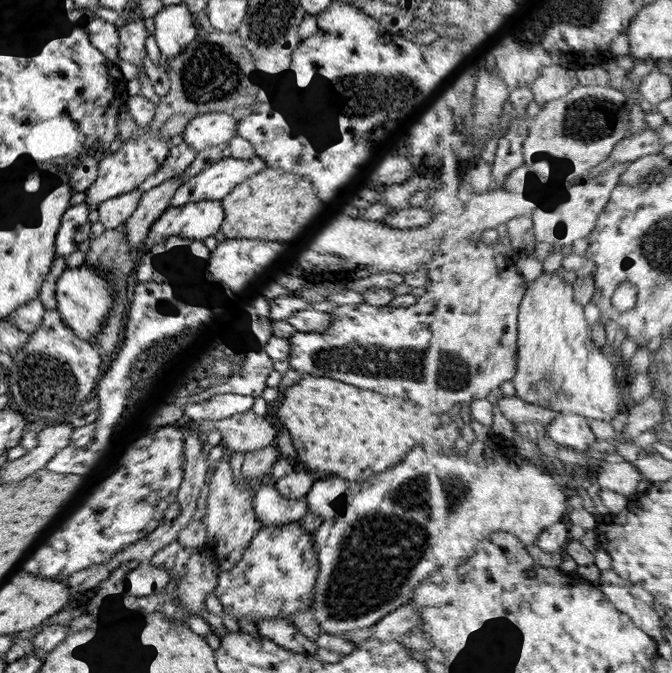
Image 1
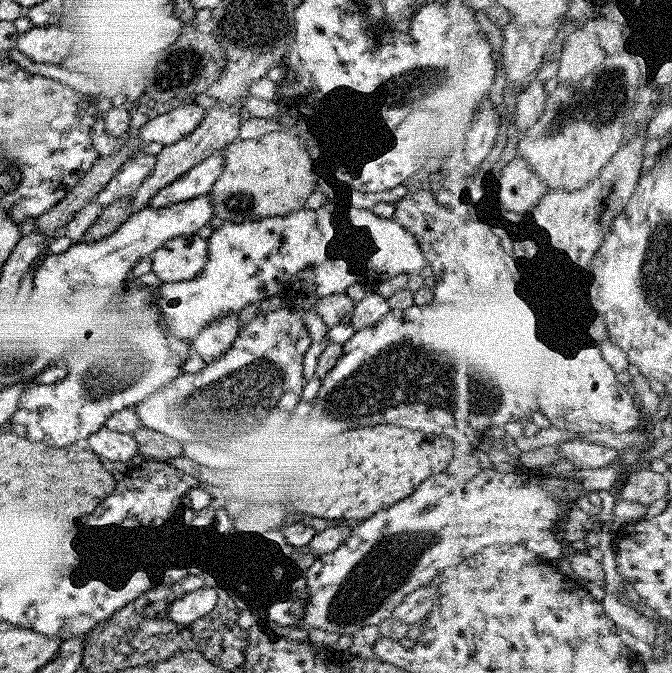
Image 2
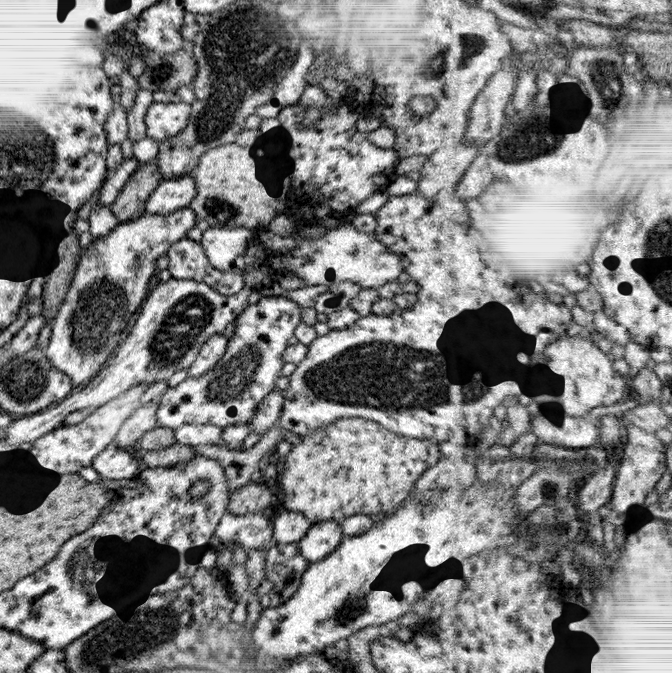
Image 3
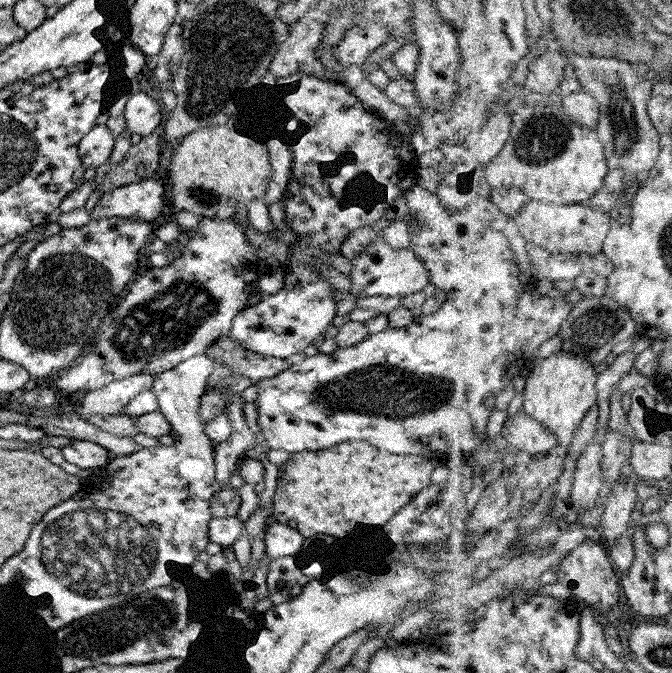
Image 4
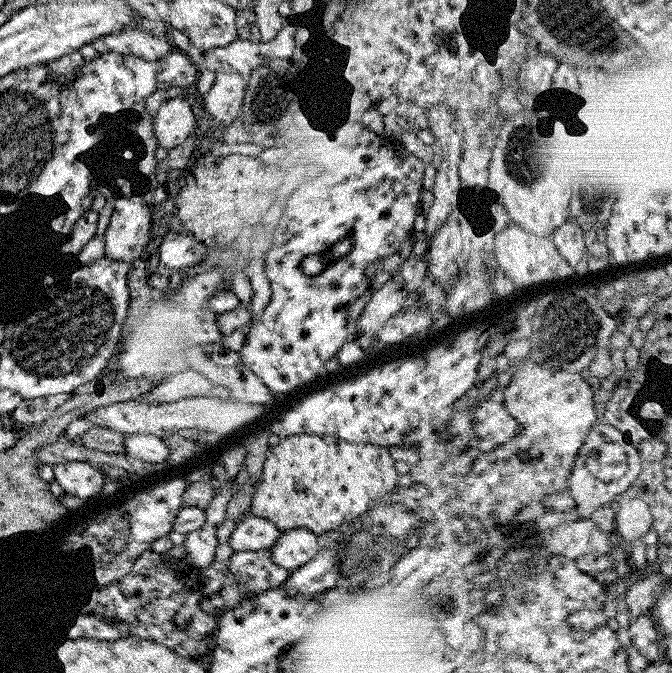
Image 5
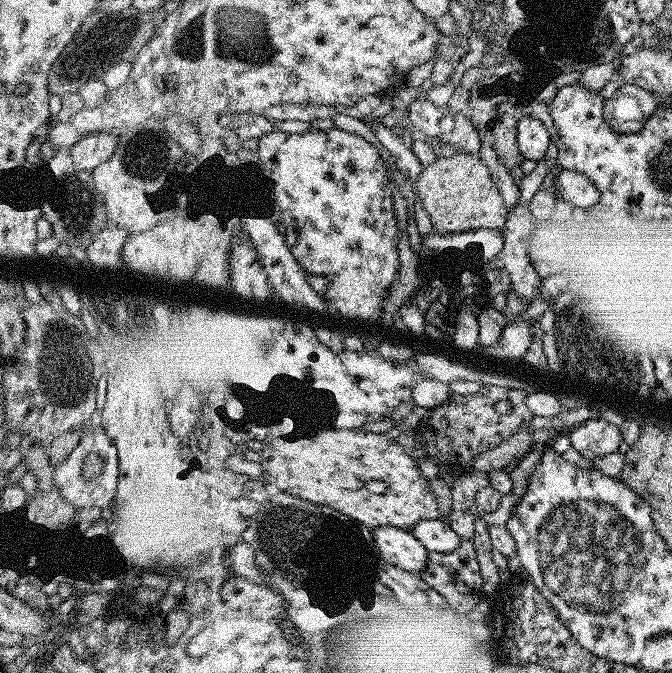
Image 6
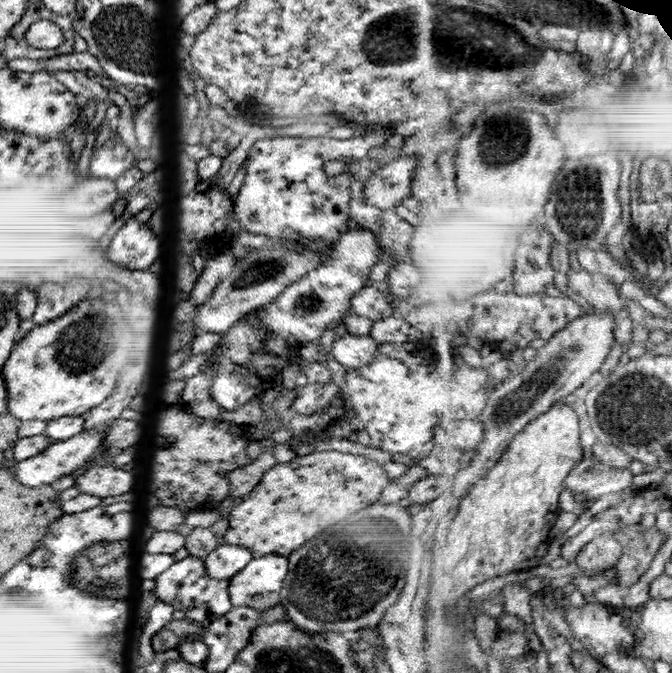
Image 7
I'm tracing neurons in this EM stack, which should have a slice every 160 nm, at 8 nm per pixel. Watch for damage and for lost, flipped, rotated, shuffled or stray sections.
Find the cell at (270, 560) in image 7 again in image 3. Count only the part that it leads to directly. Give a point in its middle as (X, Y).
(323, 539)

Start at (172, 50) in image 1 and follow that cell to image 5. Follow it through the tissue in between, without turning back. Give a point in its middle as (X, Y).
(205, 19)

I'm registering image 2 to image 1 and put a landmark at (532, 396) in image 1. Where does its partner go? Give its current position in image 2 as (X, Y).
(571, 421)

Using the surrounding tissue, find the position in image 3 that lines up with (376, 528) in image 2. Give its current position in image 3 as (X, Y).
(374, 526)

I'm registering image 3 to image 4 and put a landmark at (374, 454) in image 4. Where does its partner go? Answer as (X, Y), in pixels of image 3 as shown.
(374, 438)

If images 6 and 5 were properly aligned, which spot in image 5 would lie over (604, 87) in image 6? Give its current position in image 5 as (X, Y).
(90, 59)

